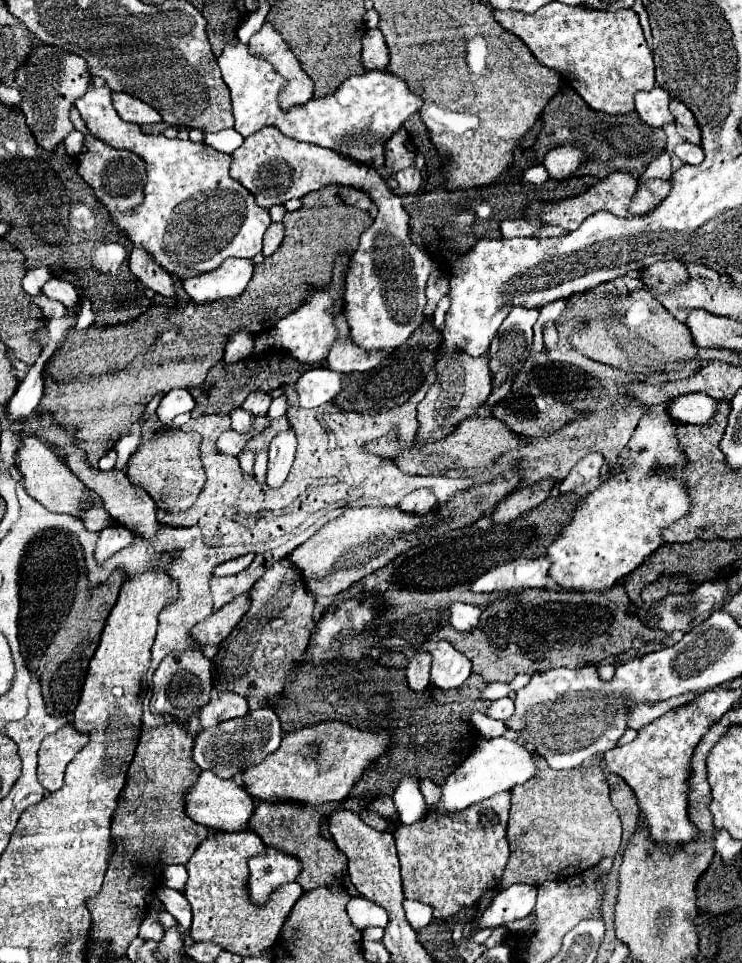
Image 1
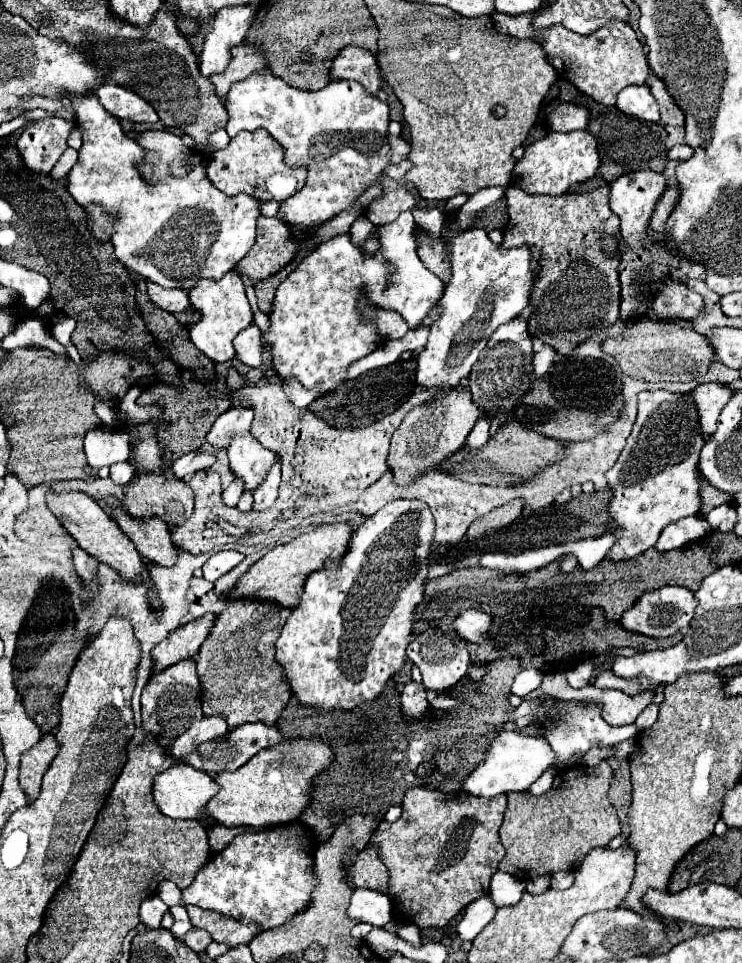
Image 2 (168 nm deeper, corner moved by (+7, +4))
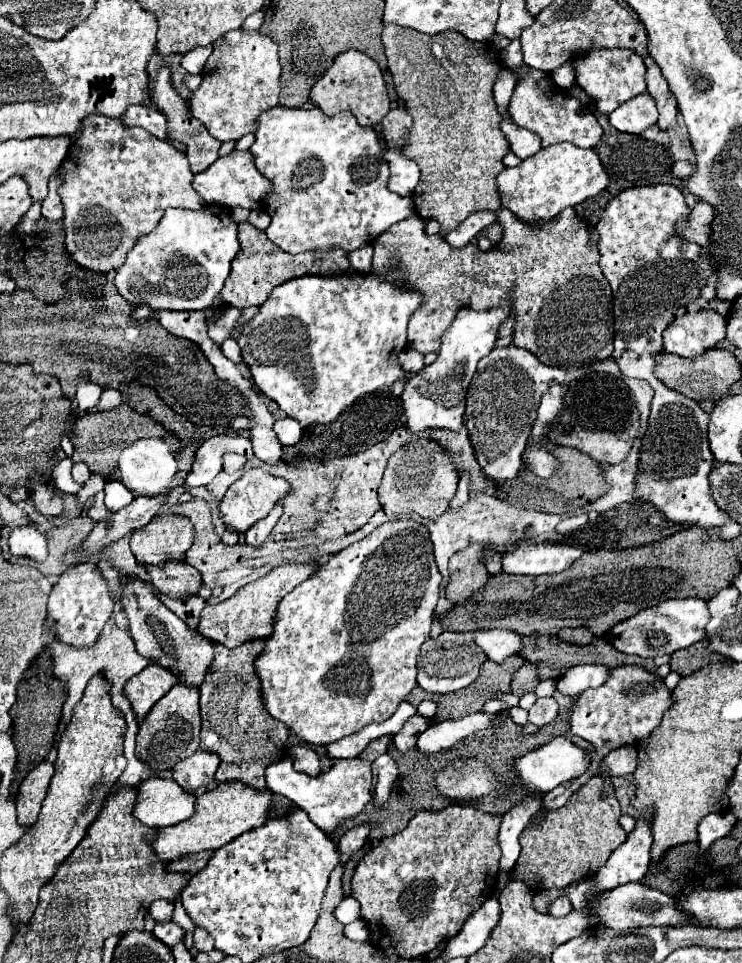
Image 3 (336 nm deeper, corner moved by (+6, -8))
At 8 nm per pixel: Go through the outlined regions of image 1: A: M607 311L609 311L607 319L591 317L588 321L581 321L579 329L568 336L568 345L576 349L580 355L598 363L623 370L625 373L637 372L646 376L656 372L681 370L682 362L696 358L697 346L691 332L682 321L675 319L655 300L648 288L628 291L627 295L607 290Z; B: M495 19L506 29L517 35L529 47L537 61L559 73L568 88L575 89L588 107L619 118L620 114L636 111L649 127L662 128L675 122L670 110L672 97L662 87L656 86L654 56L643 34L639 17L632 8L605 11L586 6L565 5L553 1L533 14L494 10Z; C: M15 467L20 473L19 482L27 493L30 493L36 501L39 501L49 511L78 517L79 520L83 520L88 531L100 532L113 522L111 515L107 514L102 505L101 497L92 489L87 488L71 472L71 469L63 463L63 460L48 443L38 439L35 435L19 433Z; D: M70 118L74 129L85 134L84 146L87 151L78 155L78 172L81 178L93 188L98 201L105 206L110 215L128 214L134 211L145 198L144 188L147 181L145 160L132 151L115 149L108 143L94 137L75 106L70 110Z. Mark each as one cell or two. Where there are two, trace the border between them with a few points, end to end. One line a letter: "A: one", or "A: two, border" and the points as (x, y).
A: one
B: two, border (655, 85), (651, 90), (640, 90), (634, 95), (634, 108), (636, 110)
C: one
D: one

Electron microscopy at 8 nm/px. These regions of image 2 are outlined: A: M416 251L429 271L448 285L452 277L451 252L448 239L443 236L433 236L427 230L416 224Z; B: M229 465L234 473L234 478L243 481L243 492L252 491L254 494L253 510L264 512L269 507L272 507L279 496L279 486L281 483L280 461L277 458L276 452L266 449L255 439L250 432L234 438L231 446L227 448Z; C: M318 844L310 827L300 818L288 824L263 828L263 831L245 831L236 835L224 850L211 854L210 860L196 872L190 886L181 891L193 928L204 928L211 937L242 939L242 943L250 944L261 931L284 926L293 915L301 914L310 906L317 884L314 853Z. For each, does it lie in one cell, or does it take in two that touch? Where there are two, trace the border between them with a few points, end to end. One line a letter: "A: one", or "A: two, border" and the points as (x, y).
A: one
B: two, border (277, 459), (266, 476), (254, 493)
C: two, border (186, 905), (213, 910), (245, 925), (253, 924), (261, 930)

